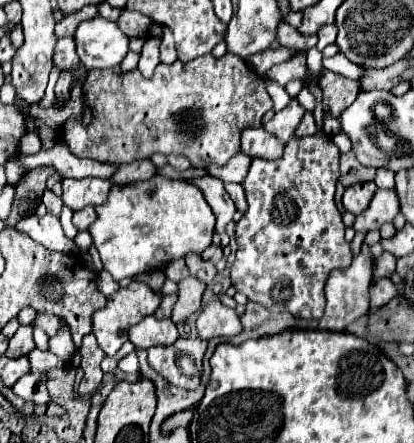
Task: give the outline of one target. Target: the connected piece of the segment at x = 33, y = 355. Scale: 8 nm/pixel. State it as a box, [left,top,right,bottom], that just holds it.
[27,349,57,373]

